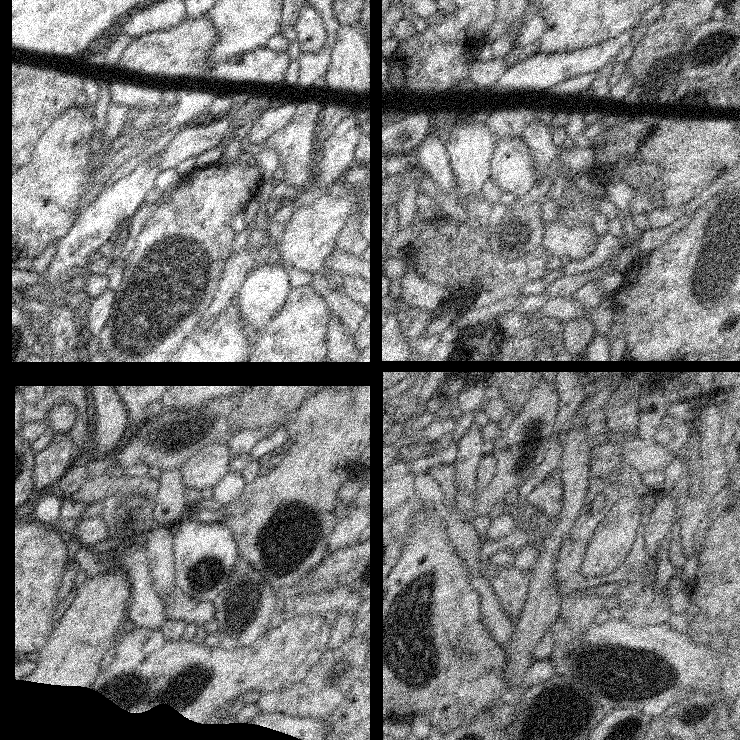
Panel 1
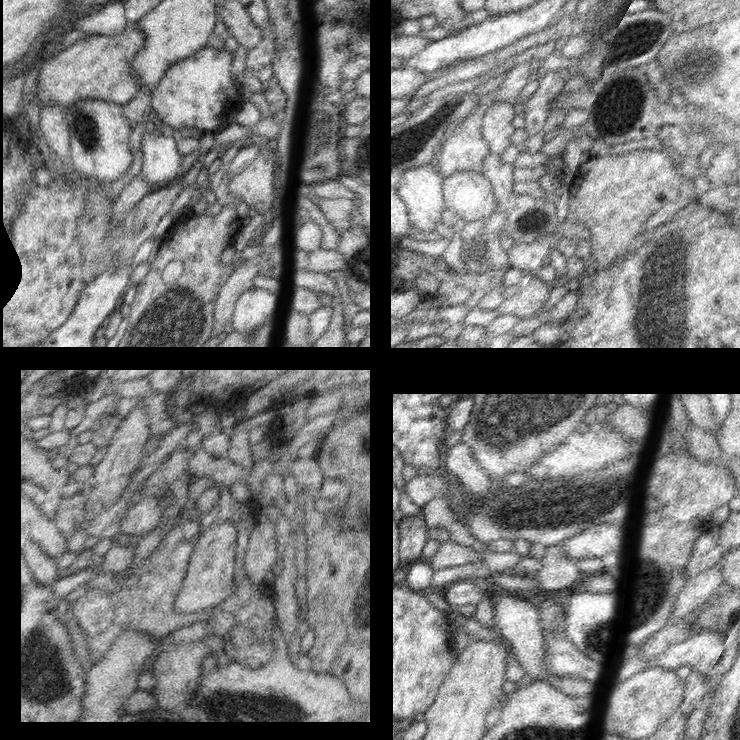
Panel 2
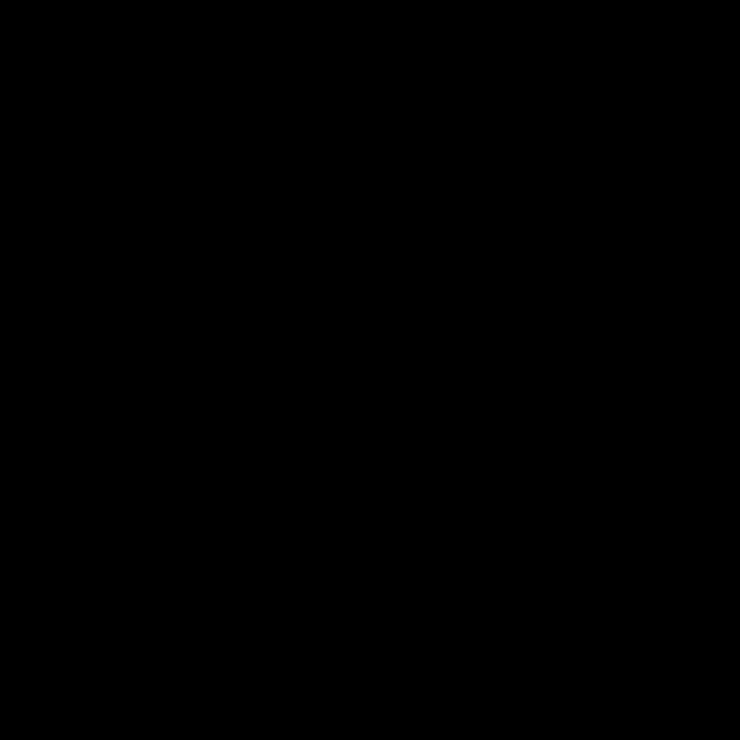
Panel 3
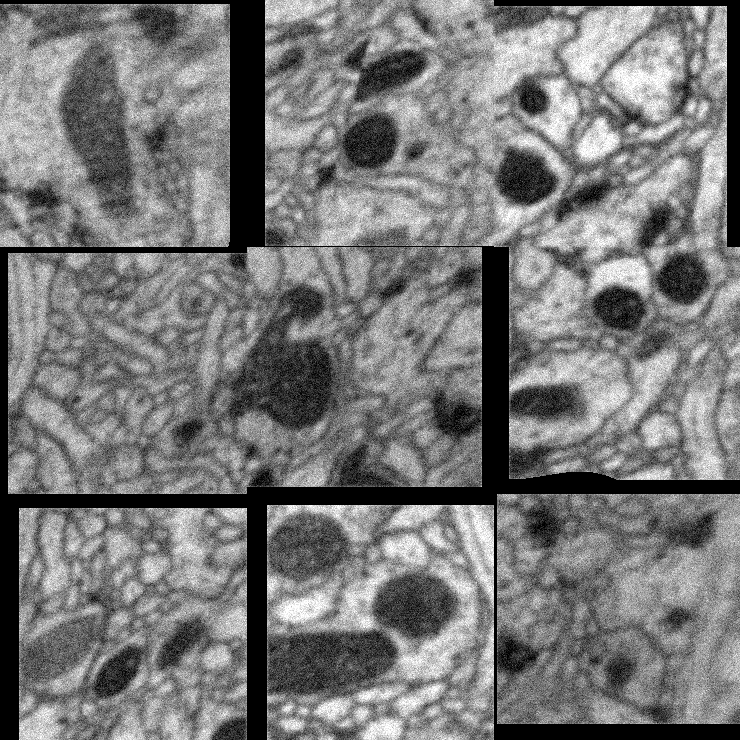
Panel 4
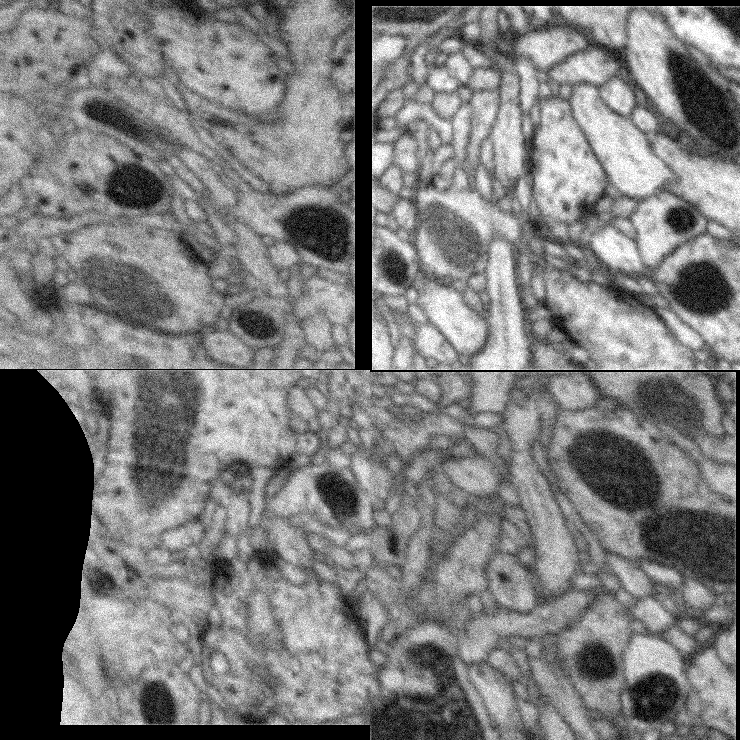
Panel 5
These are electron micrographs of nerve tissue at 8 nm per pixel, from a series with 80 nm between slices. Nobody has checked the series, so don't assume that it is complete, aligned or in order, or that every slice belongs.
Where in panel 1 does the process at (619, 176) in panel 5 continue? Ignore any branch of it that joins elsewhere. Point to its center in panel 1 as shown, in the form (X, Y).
(247, 14)

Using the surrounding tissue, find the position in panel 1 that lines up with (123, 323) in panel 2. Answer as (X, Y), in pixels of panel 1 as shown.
(128, 252)

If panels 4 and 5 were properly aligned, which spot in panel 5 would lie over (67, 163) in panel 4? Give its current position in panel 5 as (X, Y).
(205, 436)

